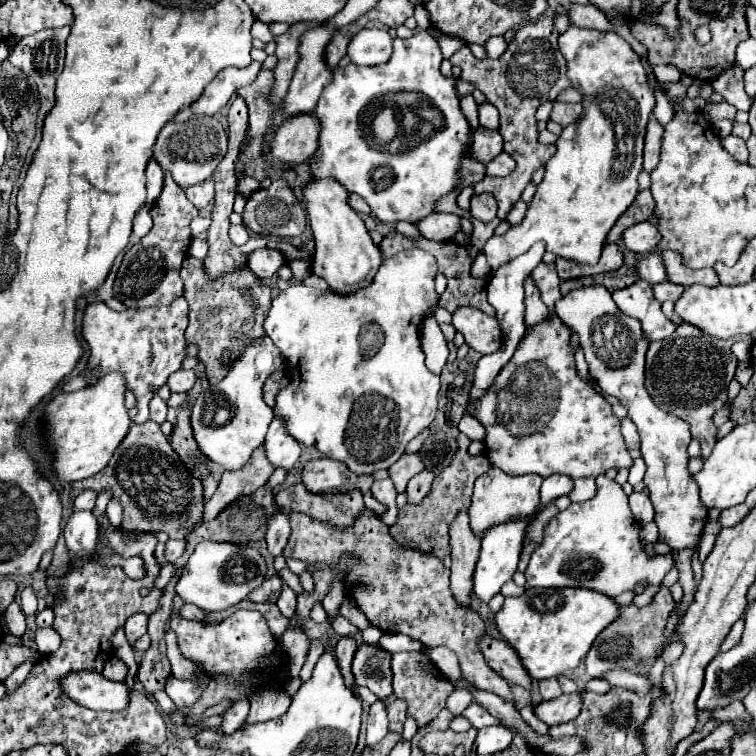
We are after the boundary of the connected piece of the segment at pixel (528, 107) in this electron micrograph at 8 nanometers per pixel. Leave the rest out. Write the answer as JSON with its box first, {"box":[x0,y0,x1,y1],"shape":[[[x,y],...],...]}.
{"box":[451,18,571,220],"shape":[[[541,18],[537,22],[529,22],[521,26],[505,50],[505,54],[497,60],[479,60],[471,54],[467,46],[463,46],[457,54],[451,56],[451,64],[459,66],[461,80],[473,84],[477,90],[481,90],[491,104],[497,106],[499,110],[499,132],[505,140],[505,152],[517,162],[515,170],[505,176],[505,178],[495,178],[487,176],[485,180],[475,184],[473,196],[477,194],[493,194],[499,212],[497,216],[501,220],[507,218],[513,202],[521,198],[521,192],[531,180],[531,174],[541,166],[541,162],[547,162],[553,156],[555,144],[541,144],[539,130],[537,130],[537,120],[535,112],[537,108],[547,102],[547,100],[557,100],[557,96],[571,88],[569,78],[565,76],[565,58],[561,56],[557,48],[557,36],[559,32],[553,26],[551,18]]]}

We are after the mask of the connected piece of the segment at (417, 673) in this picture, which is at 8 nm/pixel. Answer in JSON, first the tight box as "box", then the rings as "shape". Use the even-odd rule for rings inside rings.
{"box":[391,652,453,726],"shape":[[[397,652],[391,656],[393,670],[393,694],[407,702],[407,714],[415,718],[419,726],[427,726],[443,708],[445,698],[451,694],[453,684],[435,668],[425,652]]]}

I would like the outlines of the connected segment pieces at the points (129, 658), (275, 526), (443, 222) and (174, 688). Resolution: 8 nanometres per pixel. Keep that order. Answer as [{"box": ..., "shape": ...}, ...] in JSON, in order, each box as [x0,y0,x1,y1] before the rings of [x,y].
[{"box":[111,628,138,688],"shape":[[[119,628],[115,632],[115,636],[111,638],[111,643],[113,644],[116,657],[124,661],[129,667],[128,677],[126,677],[124,682],[127,682],[129,688],[132,688],[133,678],[138,670],[138,664],[135,661],[134,651],[127,641],[123,628]]]},{"box":[267,512,290,556],"shape":[[[279,512],[277,516],[273,516],[269,520],[269,528],[267,528],[267,550],[271,556],[279,556],[283,552],[290,536],[290,522],[285,512]]]},{"box":[415,212,461,242],"shape":[[[433,212],[433,216],[419,220],[415,226],[427,240],[437,240],[437,242],[451,240],[451,236],[461,228],[459,216],[457,214],[445,214],[445,212]]]},{"box":[165,662,211,708],"shape":[[[195,662],[195,672],[191,678],[183,680],[183,678],[175,678],[175,676],[169,676],[167,678],[167,686],[165,686],[165,692],[169,694],[169,698],[175,702],[177,708],[185,708],[185,706],[193,706],[201,694],[203,694],[203,686],[201,682],[207,682],[211,680],[211,674],[199,664]]]}]

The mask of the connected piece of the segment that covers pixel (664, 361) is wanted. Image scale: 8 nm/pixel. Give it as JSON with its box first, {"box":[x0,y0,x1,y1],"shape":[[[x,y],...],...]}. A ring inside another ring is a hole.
{"box":[645,324,737,460],"shape":[[[681,324],[669,338],[649,344],[647,350],[645,388],[649,396],[657,406],[691,424],[691,436],[701,442],[703,460],[711,454],[717,442],[713,414],[723,406],[723,400],[727,400],[727,386],[737,368],[737,358],[731,352],[733,342],[735,338],[719,340],[693,324]]]}

